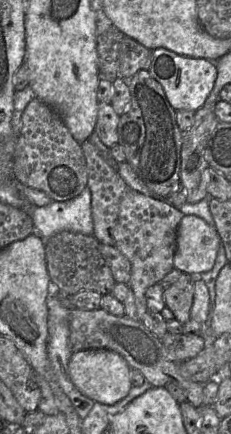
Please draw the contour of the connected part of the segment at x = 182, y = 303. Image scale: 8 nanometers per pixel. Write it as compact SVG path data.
M183 273L177 282L164 289L165 305L177 321L184 324L191 319L195 278Z

